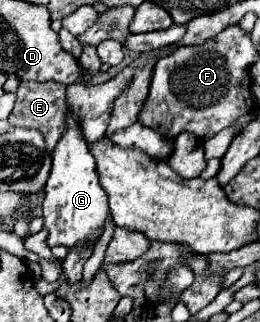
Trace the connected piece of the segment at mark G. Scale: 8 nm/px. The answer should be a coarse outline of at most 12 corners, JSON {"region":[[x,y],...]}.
{"region":[[67,108],[45,184],[47,246],[99,240],[107,194]]}

